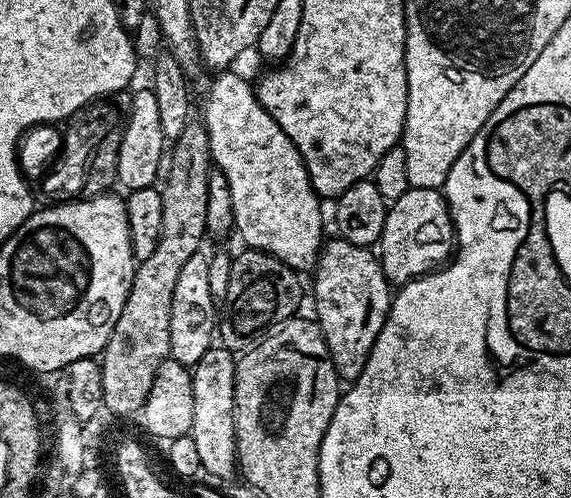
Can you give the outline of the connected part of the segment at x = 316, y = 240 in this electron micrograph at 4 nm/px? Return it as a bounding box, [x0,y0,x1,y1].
[202,70,325,270]

